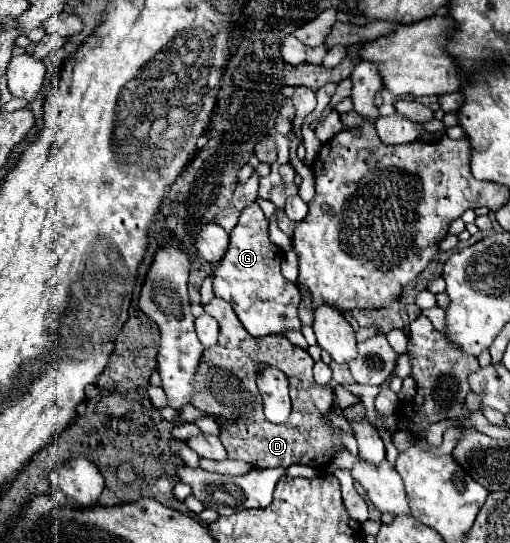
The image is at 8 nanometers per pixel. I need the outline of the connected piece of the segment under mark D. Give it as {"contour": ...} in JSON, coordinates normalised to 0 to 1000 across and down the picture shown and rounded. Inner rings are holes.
{"contour":[[[414,551],[410,562],[402,562],[402,576],[410,576],[425,595],[429,595],[429,628],[418,643],[402,643],[398,657],[390,665],[386,676],[386,691],[382,691],[382,705],[378,705],[378,735],[375,742],[382,746],[382,753],[425,768],[429,790],[433,790],[433,816],[445,831],[449,845],[473,845],[480,853],[488,853],[492,860],[567,860],[575,853],[594,853],[606,856],[614,864],[637,860],[645,856],[645,849],[653,845],[661,820],[653,816],[653,805],[665,805],[665,790],[661,786],[645,786],[633,772],[633,764],[649,753],[653,746],[653,716],[649,709],[622,709],[614,698],[614,661],[602,646],[594,646],[590,639],[578,639],[567,624],[551,621],[551,617],[531,617],[524,624],[492,624],[492,617],[484,617],[484,610],[473,602],[465,580],[453,573],[449,558],[437,558],[437,551]],[[508,672],[539,672],[543,680],[551,680],[563,698],[567,698],[567,727],[571,727],[571,764],[559,779],[531,779],[520,772],[516,757],[512,757],[512,735],[508,724],[500,724],[500,694],[504,694],[504,680]]]}

